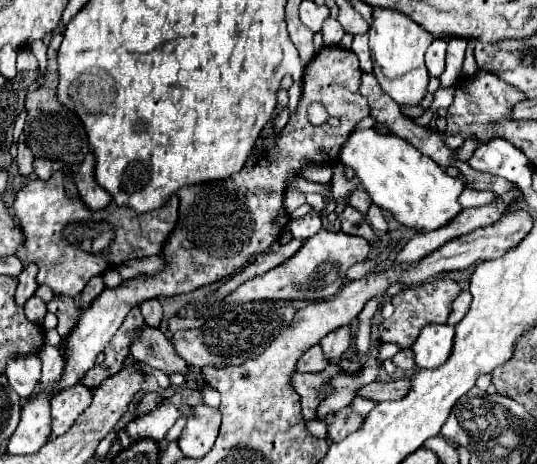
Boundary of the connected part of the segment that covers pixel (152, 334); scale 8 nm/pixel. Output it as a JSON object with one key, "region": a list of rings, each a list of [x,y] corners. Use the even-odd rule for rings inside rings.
{"region":[[[144,328],[140,338],[132,344],[132,358],[166,374],[188,376],[188,364],[176,354],[172,342],[156,328]]]}

